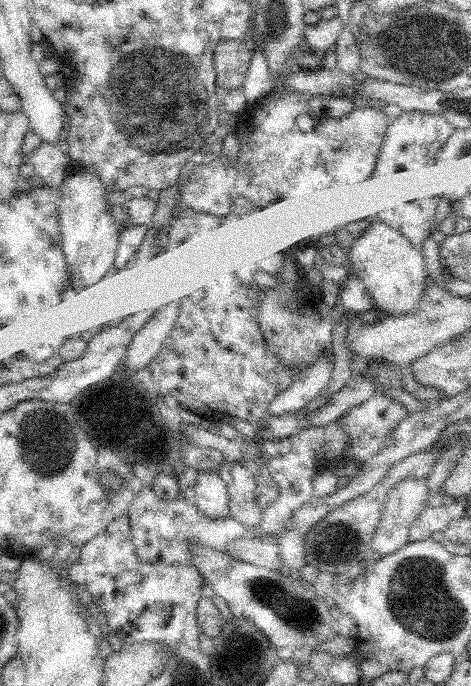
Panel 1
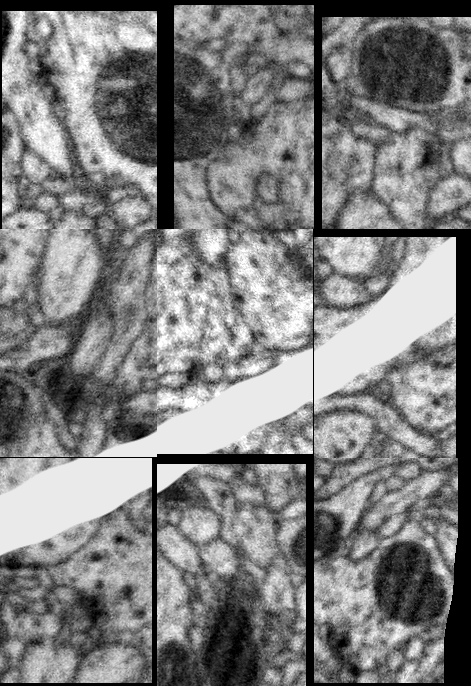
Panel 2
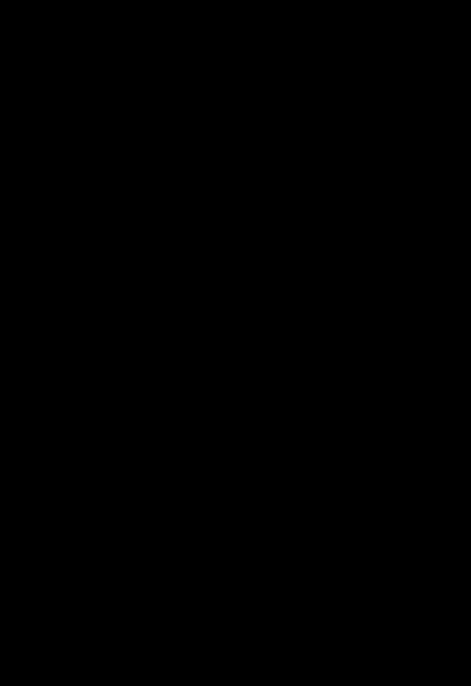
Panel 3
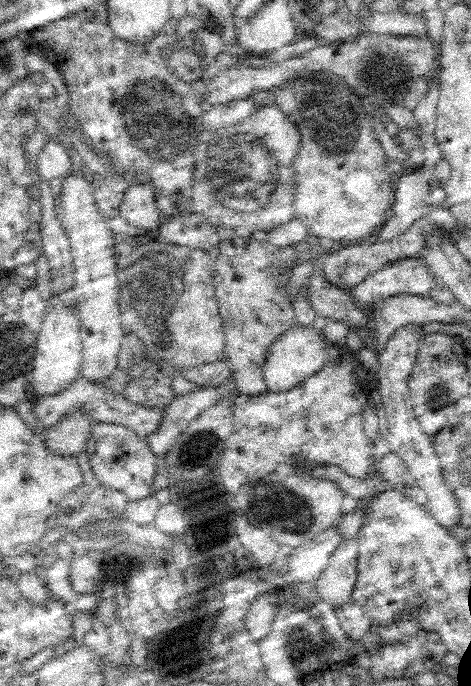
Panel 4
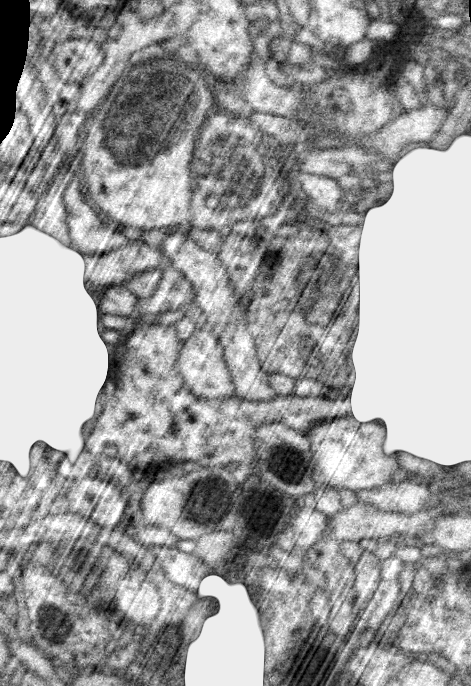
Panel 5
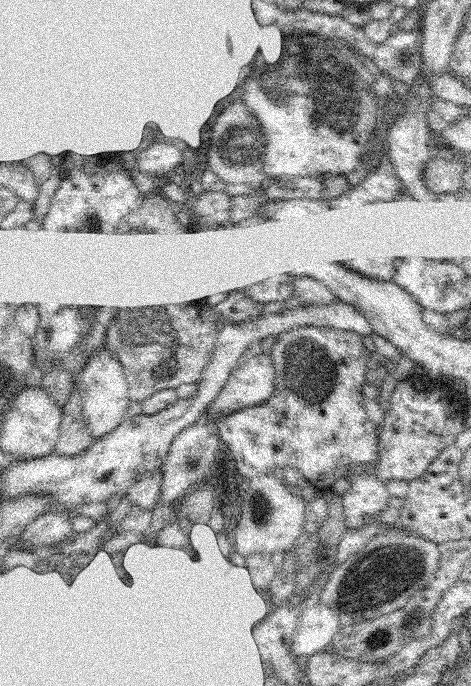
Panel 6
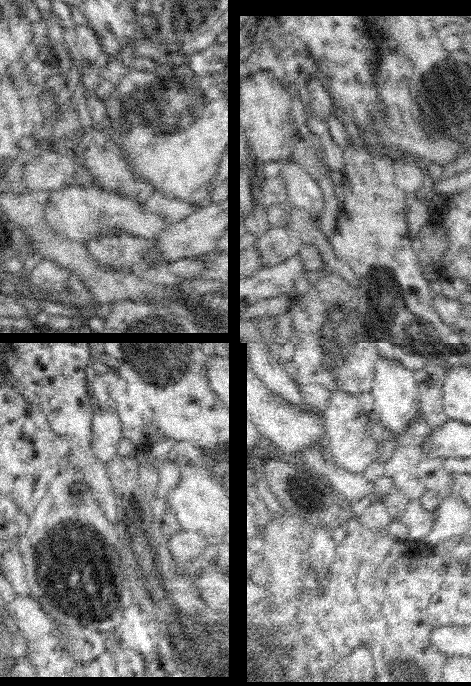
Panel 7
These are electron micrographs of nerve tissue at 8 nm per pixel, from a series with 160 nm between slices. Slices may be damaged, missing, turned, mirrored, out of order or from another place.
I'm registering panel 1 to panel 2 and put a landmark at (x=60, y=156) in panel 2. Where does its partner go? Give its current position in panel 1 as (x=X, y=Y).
(x=64, y=146)

